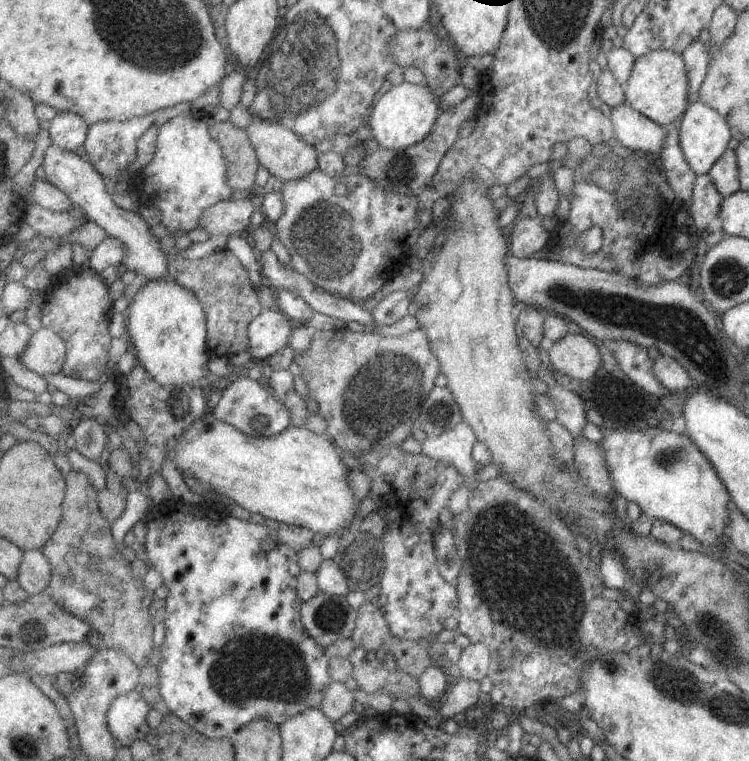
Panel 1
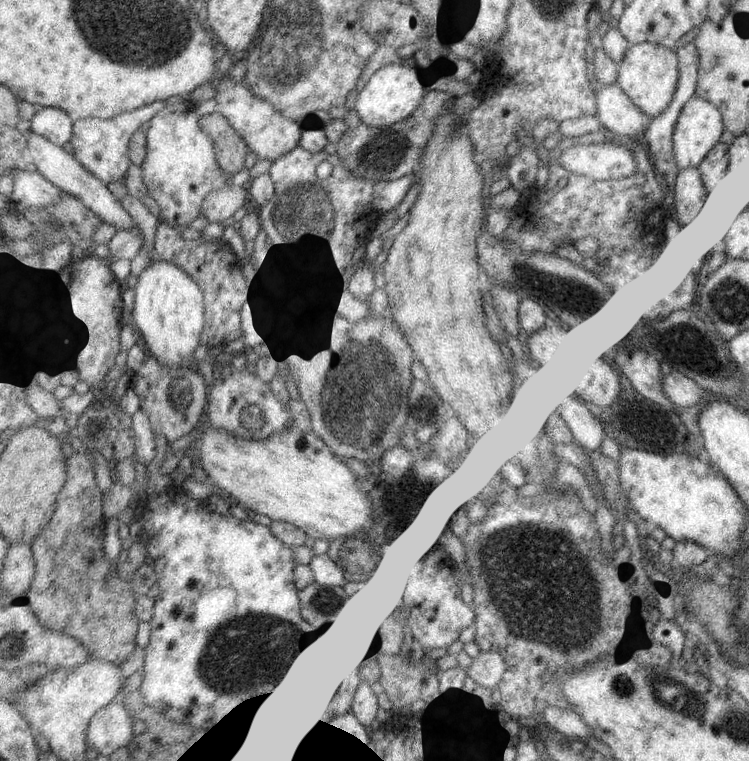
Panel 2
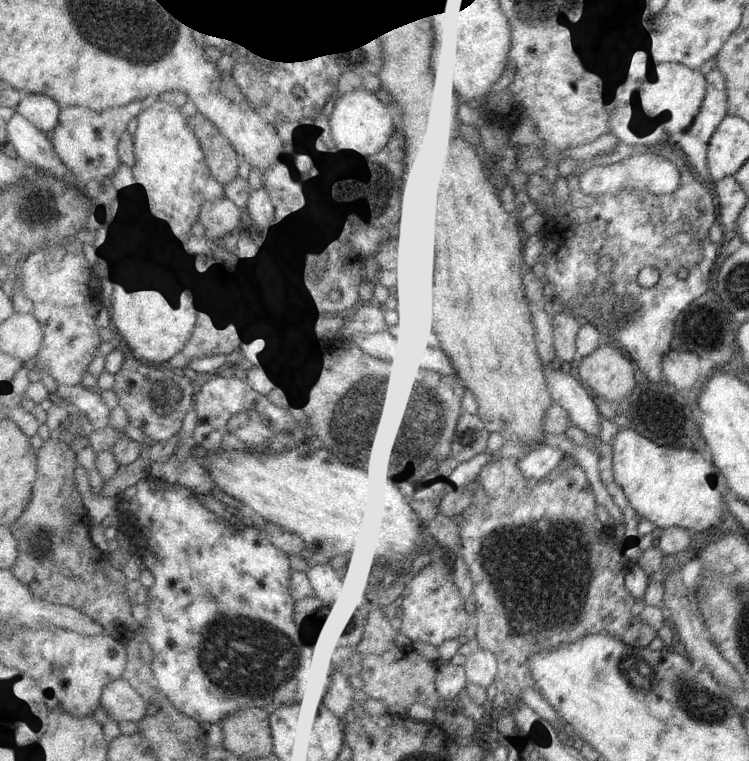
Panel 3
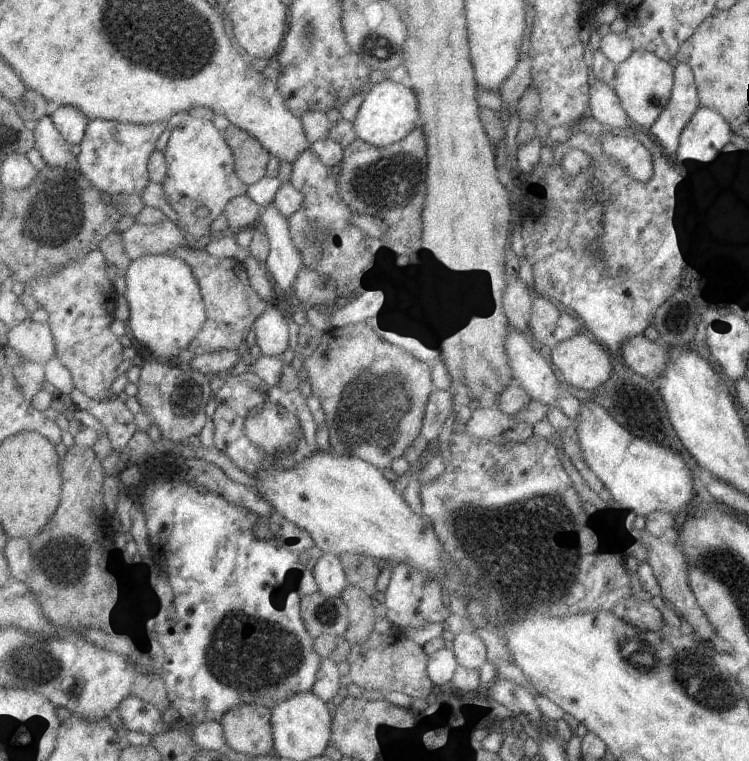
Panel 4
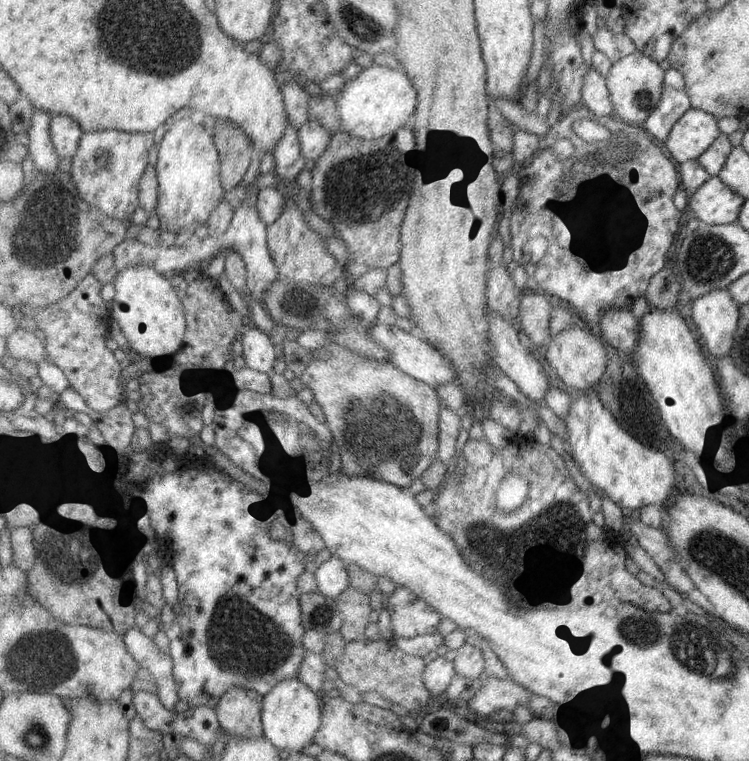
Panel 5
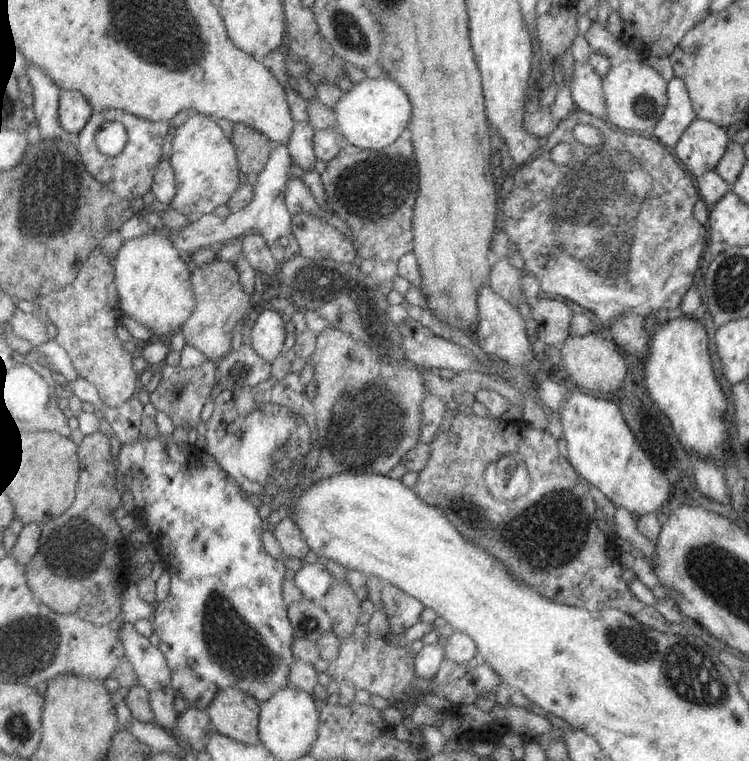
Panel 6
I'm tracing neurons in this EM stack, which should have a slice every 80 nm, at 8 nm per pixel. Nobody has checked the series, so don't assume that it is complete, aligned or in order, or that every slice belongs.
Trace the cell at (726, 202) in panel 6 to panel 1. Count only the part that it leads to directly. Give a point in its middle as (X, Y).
(742, 216)

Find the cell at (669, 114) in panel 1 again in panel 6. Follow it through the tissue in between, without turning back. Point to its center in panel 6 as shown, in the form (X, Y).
(634, 92)

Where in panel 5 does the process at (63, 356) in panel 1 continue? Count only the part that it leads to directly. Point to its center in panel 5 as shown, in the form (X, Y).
(24, 345)

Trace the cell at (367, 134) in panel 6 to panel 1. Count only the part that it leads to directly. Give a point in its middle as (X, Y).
(406, 116)

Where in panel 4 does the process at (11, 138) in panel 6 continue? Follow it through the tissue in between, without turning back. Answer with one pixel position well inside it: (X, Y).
(18, 173)

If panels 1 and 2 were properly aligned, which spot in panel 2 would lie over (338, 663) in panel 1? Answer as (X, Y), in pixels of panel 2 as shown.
(368, 672)

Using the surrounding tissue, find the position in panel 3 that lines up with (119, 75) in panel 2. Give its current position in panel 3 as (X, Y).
(107, 66)

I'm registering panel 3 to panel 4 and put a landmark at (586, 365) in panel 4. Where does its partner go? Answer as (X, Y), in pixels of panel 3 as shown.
(614, 377)

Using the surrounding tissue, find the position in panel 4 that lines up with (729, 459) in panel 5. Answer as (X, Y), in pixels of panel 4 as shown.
(741, 466)

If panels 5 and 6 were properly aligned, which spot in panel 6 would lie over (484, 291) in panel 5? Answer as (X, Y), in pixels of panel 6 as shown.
(491, 287)

